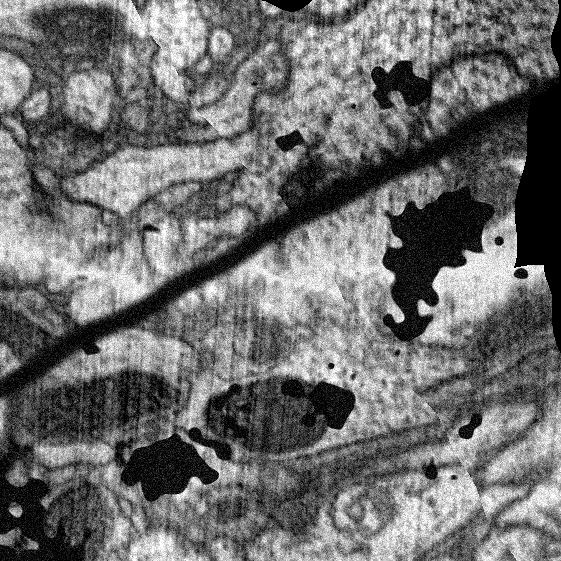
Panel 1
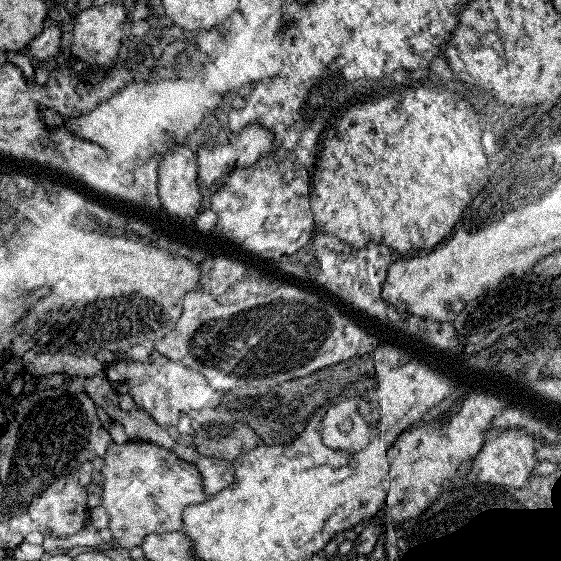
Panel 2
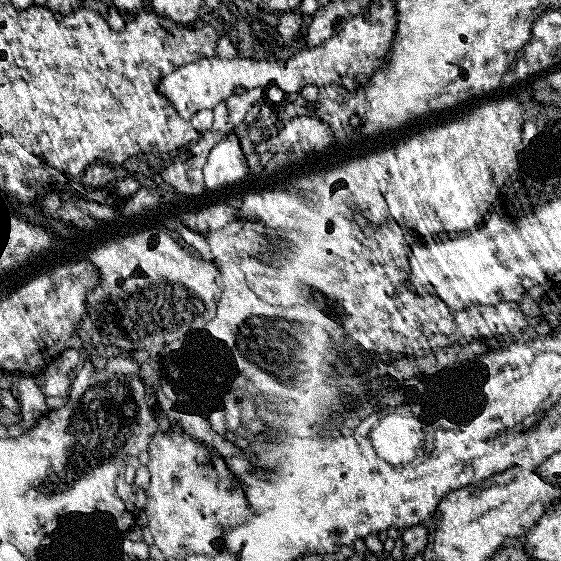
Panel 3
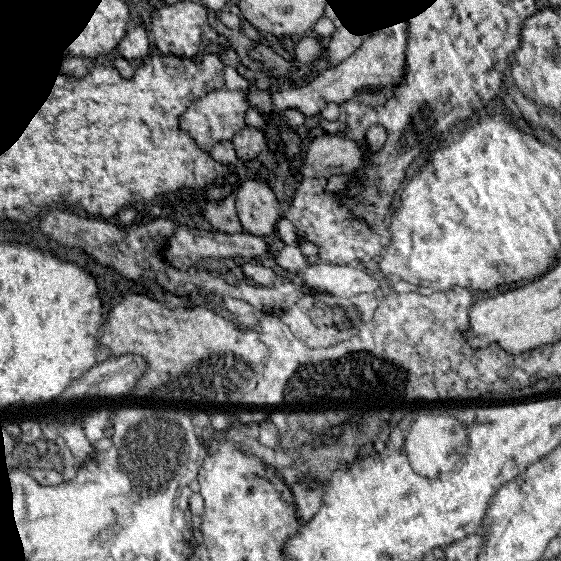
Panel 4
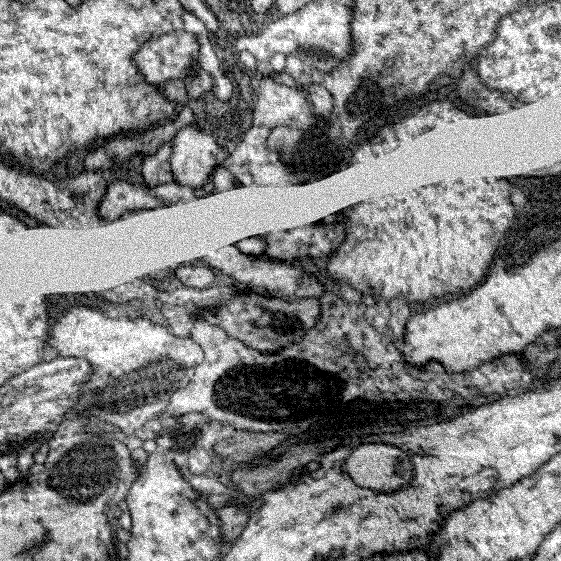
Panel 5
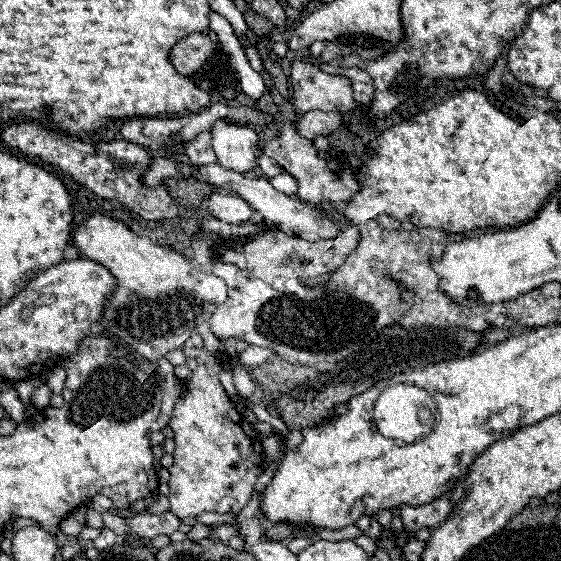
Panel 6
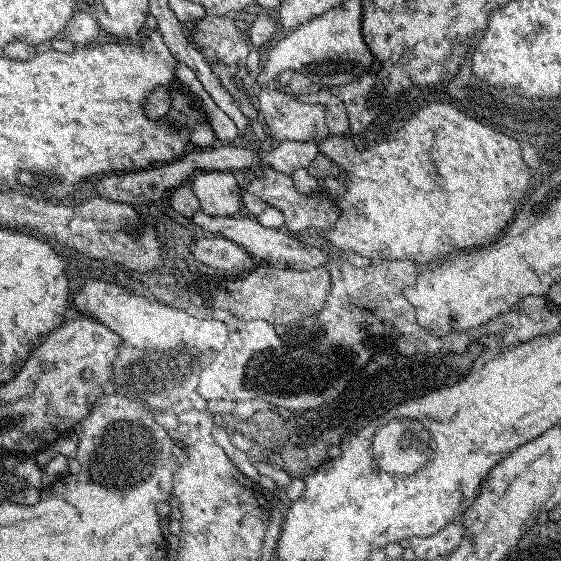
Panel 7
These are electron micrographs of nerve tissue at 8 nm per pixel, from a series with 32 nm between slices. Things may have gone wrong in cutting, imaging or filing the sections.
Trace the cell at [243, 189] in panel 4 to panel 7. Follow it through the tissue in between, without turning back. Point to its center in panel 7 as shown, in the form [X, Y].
[218, 191]

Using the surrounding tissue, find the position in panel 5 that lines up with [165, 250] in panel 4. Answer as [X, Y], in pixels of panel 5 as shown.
[93, 206]

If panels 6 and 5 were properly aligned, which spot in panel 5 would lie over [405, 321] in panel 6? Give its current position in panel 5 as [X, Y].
[370, 391]

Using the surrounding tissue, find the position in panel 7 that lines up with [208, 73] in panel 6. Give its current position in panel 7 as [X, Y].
[179, 120]

